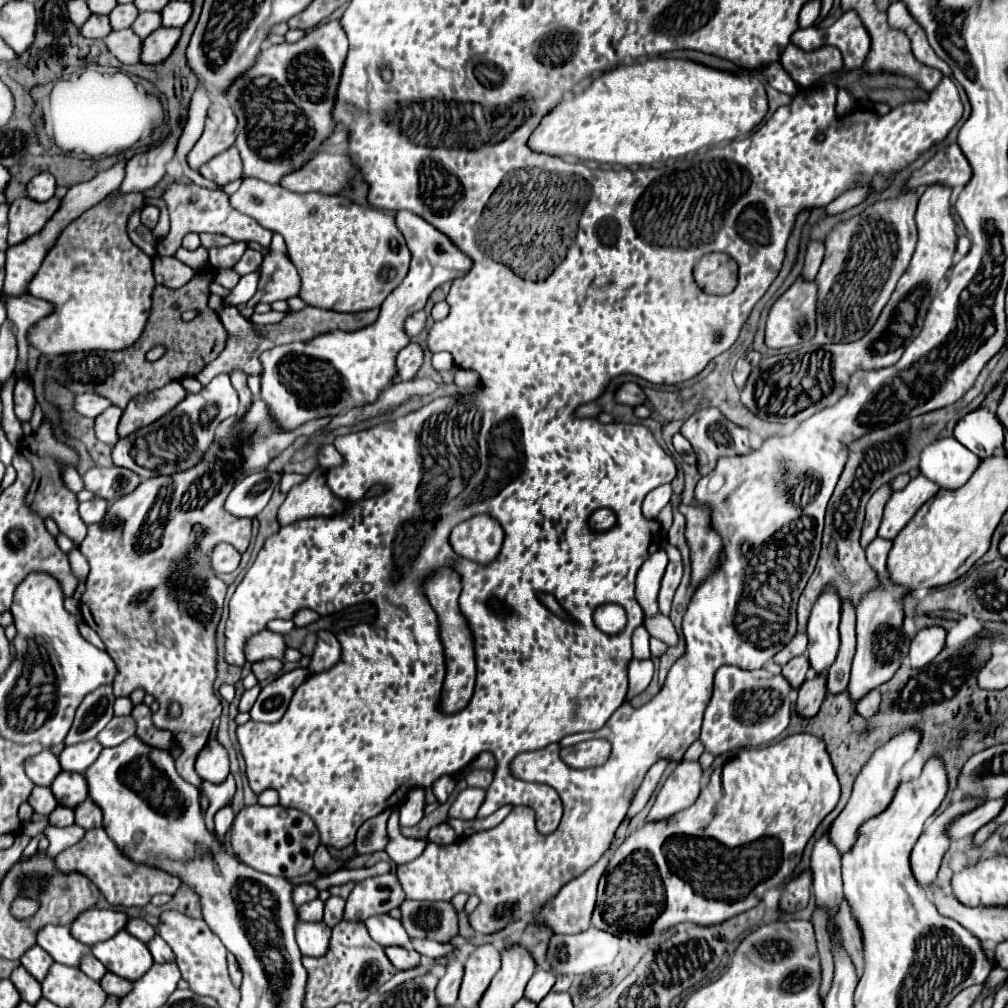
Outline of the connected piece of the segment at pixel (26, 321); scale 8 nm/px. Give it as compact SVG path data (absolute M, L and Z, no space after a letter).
M31 295L15 297L7 301L7 317L17 325L18 357L15 371L20 372L26 367L26 361L30 357L30 347L27 341L27 331L37 321L45 319L45 315L53 313L53 305L43 299L35 299Z

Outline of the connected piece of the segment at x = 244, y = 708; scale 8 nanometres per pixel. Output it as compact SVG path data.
M255 685L253 689L247 689L247 691L243 693L243 697L241 697L241 701L239 701L239 711L241 711L241 713L247 713L247 711L253 707L255 699L259 697L259 691L261 691L261 687Z

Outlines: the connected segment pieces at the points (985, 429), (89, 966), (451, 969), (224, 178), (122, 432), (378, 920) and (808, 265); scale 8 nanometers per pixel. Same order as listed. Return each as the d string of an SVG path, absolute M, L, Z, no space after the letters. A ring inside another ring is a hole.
M979 407L959 419L953 437L981 459L987 459L1003 445L1003 425L995 413Z
M85 955L83 959L81 959L81 969L87 973L87 977L91 977L93 981L101 981L101 977L107 973L107 969L105 969L105 965L99 961L99 959L95 959L93 955Z
M447 965L445 975L437 983L437 1003L439 1005L455 1005L461 977L463 977L463 965Z
M231 147L225 153L219 153L217 157L213 157L207 165L203 165L199 169L199 173L203 177L215 181L217 185L227 185L227 183L239 179L243 175L243 163L237 153L237 147Z
M173 381L171 385L165 385L145 397L133 399L127 409L123 411L121 423L119 423L119 437L125 437L149 423L153 423L157 417L163 417L169 413L169 409L177 407L181 399L185 399L187 391L179 381Z
M377 915L377 917L369 917L365 925L369 929L371 939L379 943L383 949L385 947L411 947L411 939L399 919Z
M819 241L809 243L807 255L805 255L805 265L803 265L803 271L801 271L803 281L813 281L815 279L815 275L819 271L819 265L823 261L823 253L825 253L823 243L819 243Z

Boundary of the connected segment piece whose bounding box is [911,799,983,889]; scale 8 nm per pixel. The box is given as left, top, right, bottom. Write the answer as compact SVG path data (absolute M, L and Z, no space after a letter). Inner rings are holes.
M967 799L967 801L955 801L951 803L951 807L947 811L943 811L941 815L937 815L921 833L919 841L915 843L913 851L911 851L911 869L915 879L923 885L923 889L927 889L933 879L937 877L939 871L939 863L943 859L943 853L949 847L949 837L947 837L947 825L961 813L971 811L973 807L981 805L983 801L975 801L975 799Z

